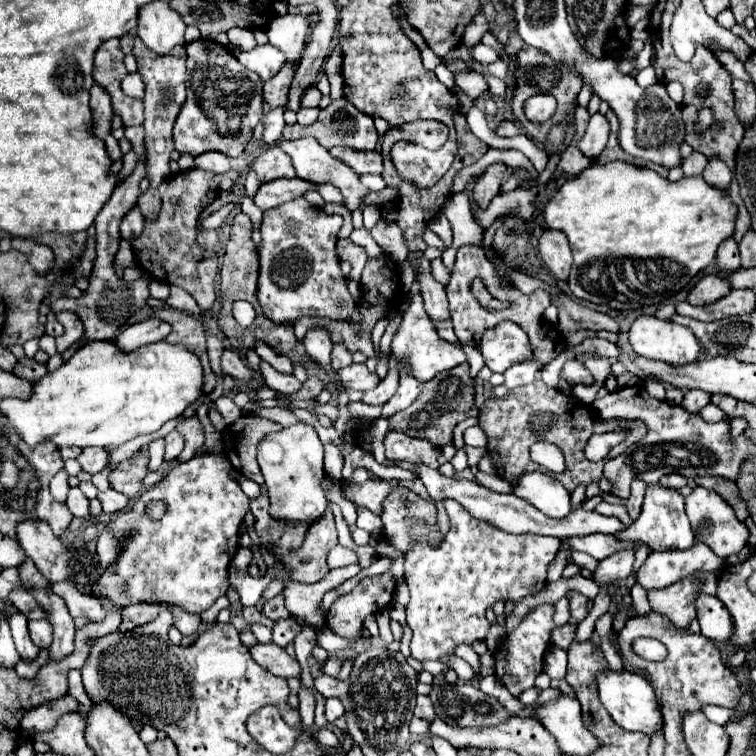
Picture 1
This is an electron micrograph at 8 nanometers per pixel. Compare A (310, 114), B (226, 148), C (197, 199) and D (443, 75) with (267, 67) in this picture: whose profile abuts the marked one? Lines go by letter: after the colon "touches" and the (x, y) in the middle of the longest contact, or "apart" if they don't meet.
A: apart
B: touches (250, 69)
C: apart
D: apart

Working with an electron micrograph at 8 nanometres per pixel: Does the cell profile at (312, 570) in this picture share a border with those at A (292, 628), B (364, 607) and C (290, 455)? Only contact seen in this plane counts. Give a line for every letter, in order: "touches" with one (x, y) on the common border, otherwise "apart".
A: apart
B: apart
C: touches (322, 515)

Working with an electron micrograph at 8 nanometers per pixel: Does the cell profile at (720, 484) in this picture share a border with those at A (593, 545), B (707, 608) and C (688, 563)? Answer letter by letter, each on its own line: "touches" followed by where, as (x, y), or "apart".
A: apart
B: apart
C: apart

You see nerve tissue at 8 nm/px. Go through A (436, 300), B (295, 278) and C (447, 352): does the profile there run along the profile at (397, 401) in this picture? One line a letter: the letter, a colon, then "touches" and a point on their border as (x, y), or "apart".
A: apart
B: apart
C: touches (412, 374)

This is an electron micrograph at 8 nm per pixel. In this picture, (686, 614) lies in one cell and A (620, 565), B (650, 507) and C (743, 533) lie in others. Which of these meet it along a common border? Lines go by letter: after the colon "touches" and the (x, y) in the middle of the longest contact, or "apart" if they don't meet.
A: apart
B: apart
C: apart

